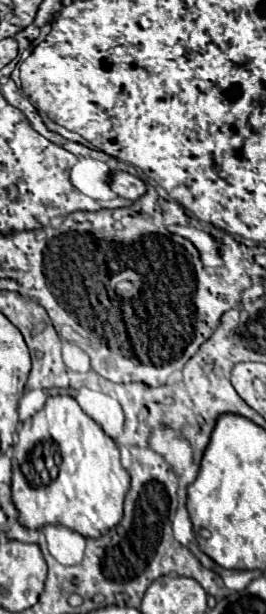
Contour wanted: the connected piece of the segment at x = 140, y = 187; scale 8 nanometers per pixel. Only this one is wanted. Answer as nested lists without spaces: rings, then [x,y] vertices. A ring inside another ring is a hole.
[[[115,171],[113,173],[113,191],[119,197],[137,201],[139,197],[143,197],[147,193],[147,185],[139,177],[133,177],[125,171]]]

